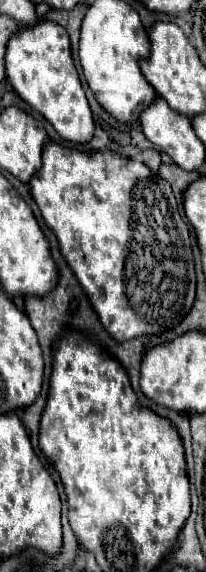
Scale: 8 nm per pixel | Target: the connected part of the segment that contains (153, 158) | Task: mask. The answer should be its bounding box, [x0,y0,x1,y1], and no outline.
[141,149,161,171]

